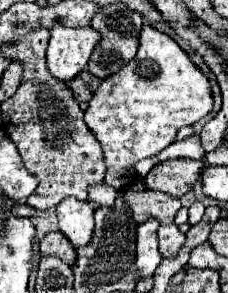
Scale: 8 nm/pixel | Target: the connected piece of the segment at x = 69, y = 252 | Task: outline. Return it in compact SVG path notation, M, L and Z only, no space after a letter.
M50 232L50 234L46 234L40 240L40 252L42 252L42 256L58 256L62 262L74 266L76 250L66 240L66 236L62 232Z

